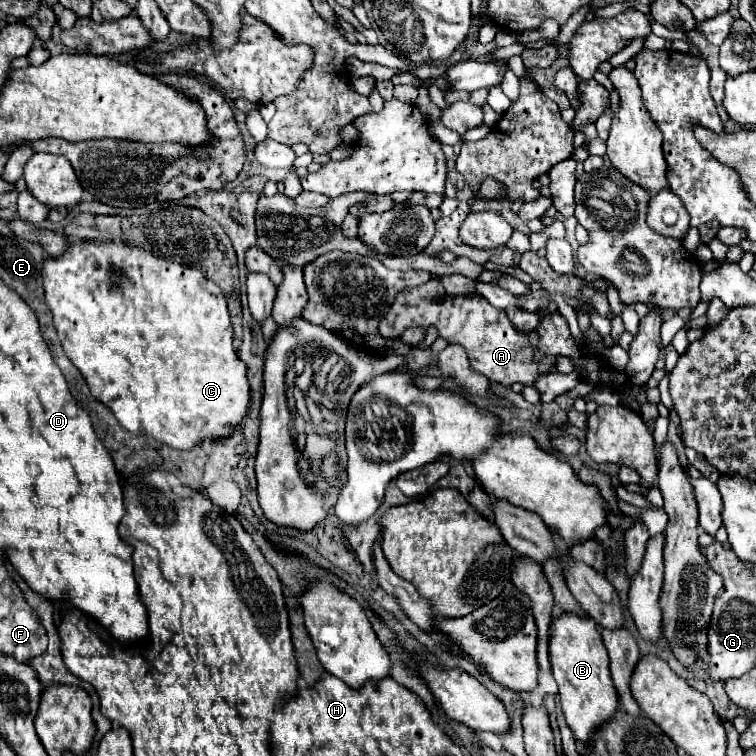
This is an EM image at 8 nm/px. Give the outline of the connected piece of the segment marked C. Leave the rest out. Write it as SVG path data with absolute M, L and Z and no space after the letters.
M80 241L78 245L68 247L60 259L46 259L44 261L44 291L46 291L46 303L54 315L54 325L60 337L60 343L64 347L64 353L68 359L80 369L84 375L92 395L102 401L106 407L112 409L116 419L132 433L136 435L148 435L162 445L168 445L178 451L192 451L196 445L202 445L204 441L222 441L228 435L232 435L234 427L244 419L248 405L250 405L250 383L248 383L248 367L246 363L238 357L232 339L232 323L230 323L230 313L226 307L226 297L222 289L206 279L198 269L178 265L166 259L160 259L152 253L146 253L136 247L128 245L118 245L118 243L106 243L106 245L94 245L92 241Z

